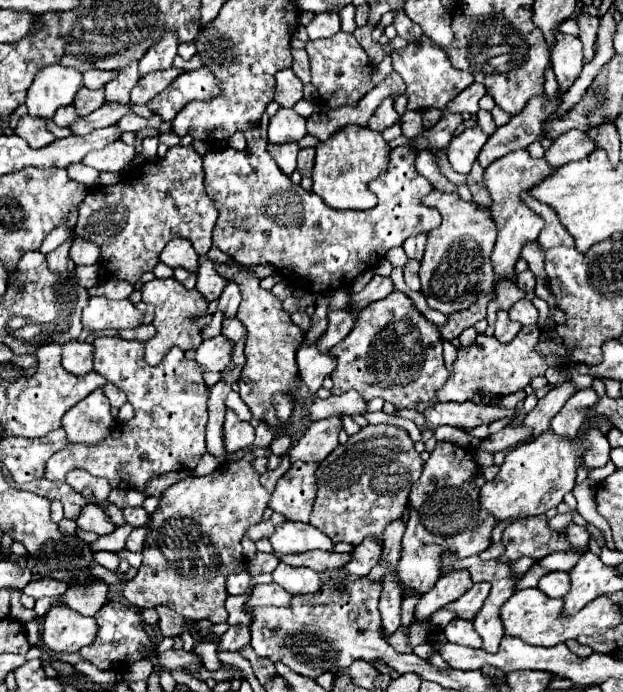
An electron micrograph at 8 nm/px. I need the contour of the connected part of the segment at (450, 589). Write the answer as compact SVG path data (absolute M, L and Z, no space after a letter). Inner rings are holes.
M454 569L452 573L444 573L434 589L422 595L422 599L416 605L416 617L418 619L428 619L432 613L442 609L444 605L456 601L460 595L464 595L470 587L474 585L468 569Z

